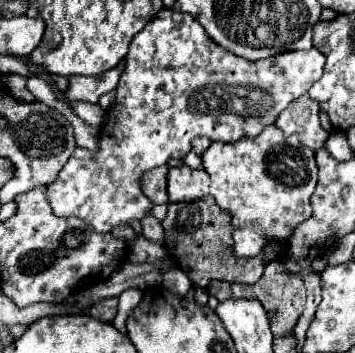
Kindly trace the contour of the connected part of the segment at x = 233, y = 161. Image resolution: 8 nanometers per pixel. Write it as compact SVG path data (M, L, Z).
M269 125L257 137L241 137L235 143L211 143L201 155L203 169L211 177L215 203L233 215L235 255L253 257L261 251L261 235L285 241L291 231L311 215L311 193L317 185L315 151L299 143L295 135L285 137L279 127Z

